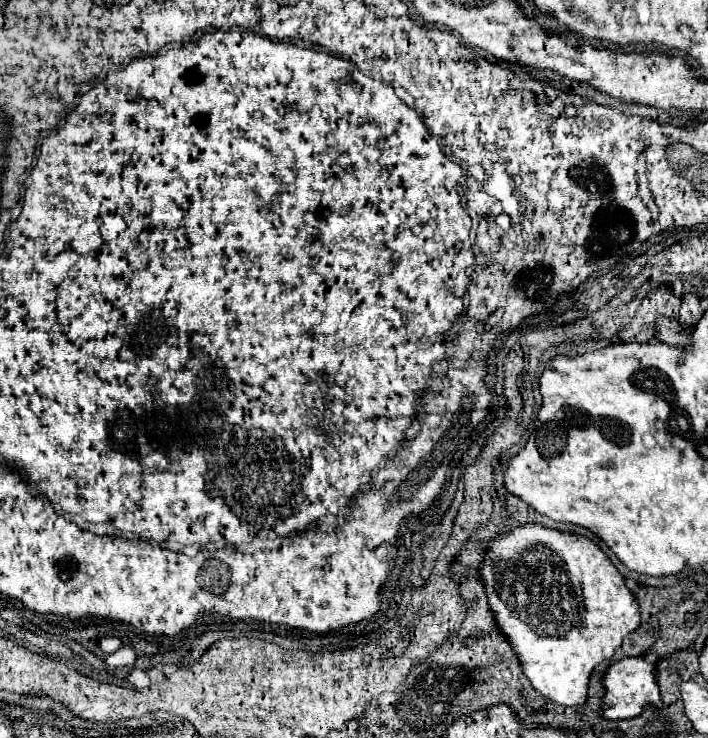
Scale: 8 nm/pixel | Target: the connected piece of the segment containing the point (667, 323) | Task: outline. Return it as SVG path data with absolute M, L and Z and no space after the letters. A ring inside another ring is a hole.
M659 318L657 320L657 336L661 342L669 344L669 346L679 346L683 348L683 344L689 344L689 336L681 336L681 324L677 320L671 318Z

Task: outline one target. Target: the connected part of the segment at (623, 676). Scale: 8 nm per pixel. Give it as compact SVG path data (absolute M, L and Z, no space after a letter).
M643 656L637 658L623 658L615 664L609 666L605 672L603 686L607 690L605 700L603 700L603 716L609 720L625 720L625 718L635 718L643 712L647 704L653 708L663 708L661 700L661 690L657 684L657 666L653 662L647 662Z

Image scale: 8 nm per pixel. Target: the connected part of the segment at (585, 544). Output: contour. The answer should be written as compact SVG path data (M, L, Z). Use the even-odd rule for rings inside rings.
M539 524L519 526L519 528L507 532L503 536L499 536L499 538L495 538L493 542L489 542L487 560L485 560L483 568L481 568L481 574L483 574L485 588L487 588L489 606L495 612L495 622L501 628L501 632L507 636L507 640L513 644L515 652L517 652L517 656L521 660L525 676L531 680L531 684L533 684L535 690L539 690L545 698L549 698L555 704L561 704L561 706L583 706L587 702L587 694L589 694L589 676L593 674L595 666L599 662L607 660L607 658L611 658L613 650L617 646L621 646L623 638L629 636L631 632L635 632L635 628L639 628L639 620L641 620L639 618L639 604L637 604L635 596L631 594L631 590L625 586L625 578L619 574L619 570L609 560L609 556L603 550L599 550L599 546L593 544L585 536L575 536L575 534L569 534L569 532L559 532L559 530L553 530L553 528L539 526Z

